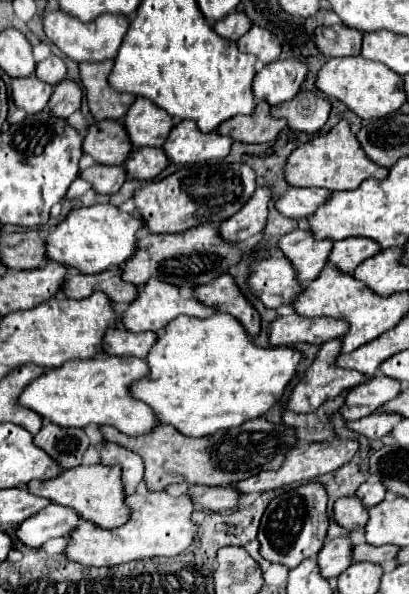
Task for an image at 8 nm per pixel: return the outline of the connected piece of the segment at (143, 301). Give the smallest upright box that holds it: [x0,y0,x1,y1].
[122,280,216,332]

